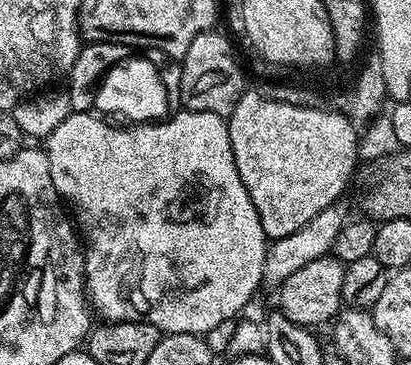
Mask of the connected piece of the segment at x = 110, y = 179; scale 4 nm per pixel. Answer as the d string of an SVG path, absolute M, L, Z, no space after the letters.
M180 110L177 116L172 114L159 122L141 123L139 126L115 128L107 122L107 119L91 111L73 111L46 138L50 178L54 178L56 191L67 201L70 208L72 203L71 211L86 245L84 278L95 315L104 322L146 322L153 324L164 334L169 332L209 334L208 332L214 331L215 328L222 327L227 320L235 321L241 315L239 312L251 302L252 295L262 288L270 241L264 235L258 210L254 210L254 202L250 202L250 194L246 194L246 186L242 186L242 178L238 178L238 166L234 162L234 150L230 146L227 119L209 112Z

